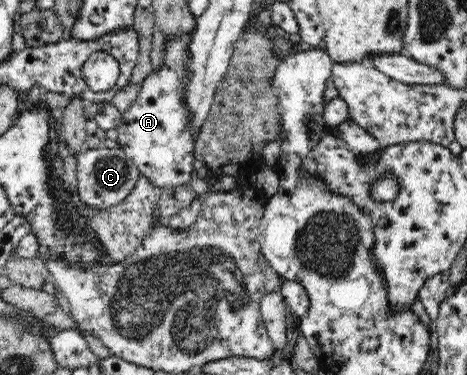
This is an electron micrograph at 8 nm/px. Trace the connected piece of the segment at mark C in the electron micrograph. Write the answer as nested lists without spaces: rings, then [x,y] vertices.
[[[102,145],[97,149],[88,149],[87,152],[79,153],[77,168],[77,195],[80,202],[99,210],[120,204],[132,192],[140,177],[138,168],[119,146],[108,149]]]

